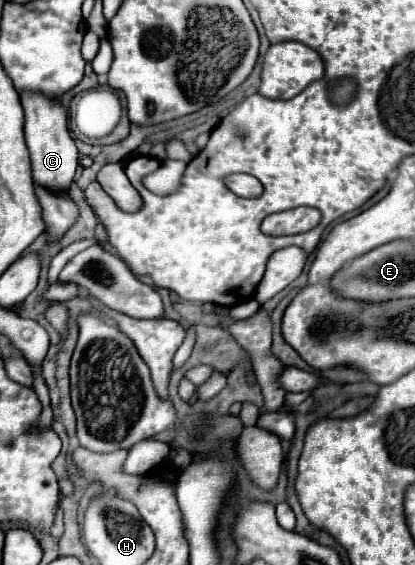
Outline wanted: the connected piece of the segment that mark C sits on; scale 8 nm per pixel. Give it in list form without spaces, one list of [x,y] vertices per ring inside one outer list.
[[[22,94],[20,100],[26,114],[24,134],[26,134],[26,146],[30,150],[34,182],[42,188],[52,190],[54,194],[68,194],[80,158],[78,158],[78,148],[74,144],[74,138],[68,130],[66,110],[60,106],[58,100],[48,100],[42,94]]]

